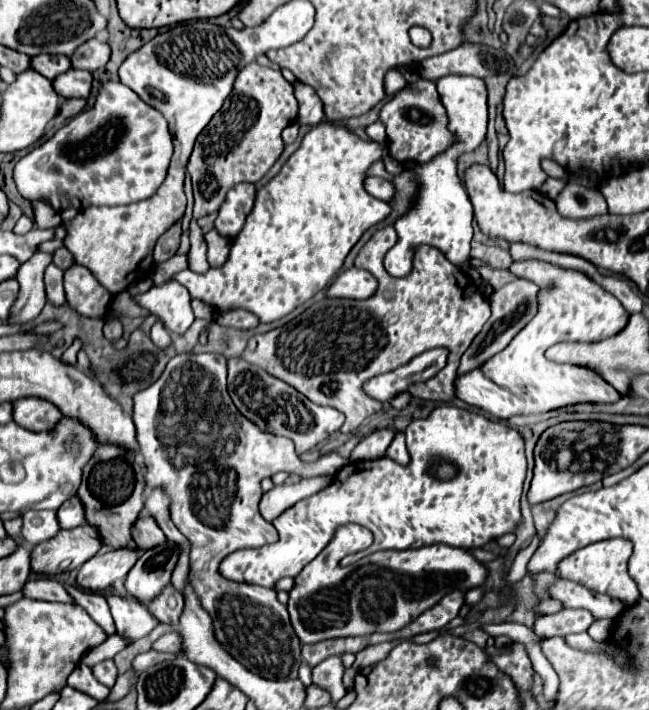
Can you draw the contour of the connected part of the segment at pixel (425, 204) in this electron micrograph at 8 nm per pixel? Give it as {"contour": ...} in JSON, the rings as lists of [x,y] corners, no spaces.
{"contour":[[[452,143],[446,151],[438,153],[428,163],[416,165],[412,169],[414,181],[418,183],[416,203],[396,221],[394,227],[398,231],[398,243],[394,245],[394,249],[387,252],[384,258],[384,266],[392,276],[405,277],[410,273],[413,251],[420,243],[440,249],[458,267],[468,263],[470,241],[472,241],[472,205],[470,205],[466,189],[458,177],[456,165],[458,165],[460,155],[474,151],[474,149],[476,147],[462,147],[458,143]]]}

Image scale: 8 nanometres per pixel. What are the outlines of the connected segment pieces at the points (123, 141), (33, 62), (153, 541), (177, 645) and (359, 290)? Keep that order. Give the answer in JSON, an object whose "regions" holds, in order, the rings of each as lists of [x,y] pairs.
{"regions":[[[[120,81],[102,83],[92,109],[84,109],[14,167],[14,181],[26,199],[42,199],[56,211],[90,205],[128,205],[148,199],[166,179],[172,135],[160,111],[146,105]]],[[[36,55],[30,59],[30,67],[52,81],[70,69],[70,59],[66,55]]],[[[150,515],[148,517],[140,517],[134,523],[134,527],[132,527],[132,539],[134,539],[138,551],[146,551],[146,549],[162,545],[166,541],[162,529],[154,523],[154,519],[150,519]]],[[[170,631],[166,635],[162,635],[154,645],[156,651],[164,651],[164,653],[172,653],[172,655],[180,655],[182,653],[182,637],[176,631]]],[[[350,267],[342,271],[332,285],[326,289],[326,297],[350,297],[350,299],[368,299],[374,295],[378,283],[376,279],[358,267]]]]}

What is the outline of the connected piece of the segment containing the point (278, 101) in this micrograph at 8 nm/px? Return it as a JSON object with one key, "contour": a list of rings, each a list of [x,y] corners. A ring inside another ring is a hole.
{"contour":[[[250,63],[238,73],[232,93],[224,101],[222,109],[202,129],[188,159],[188,173],[194,185],[196,219],[218,211],[228,189],[236,183],[258,183],[268,173],[284,147],[280,133],[296,119],[296,115],[298,103],[294,87],[280,71]]]}

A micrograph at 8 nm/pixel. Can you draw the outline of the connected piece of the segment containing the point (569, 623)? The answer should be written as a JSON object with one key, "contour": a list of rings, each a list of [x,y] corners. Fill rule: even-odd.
{"contour":[[[562,609],[554,615],[542,615],[534,623],[534,633],[544,637],[566,637],[570,633],[582,633],[588,631],[588,627],[594,623],[594,615],[586,609]]]}

